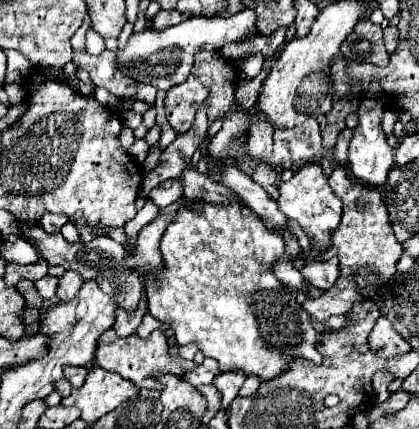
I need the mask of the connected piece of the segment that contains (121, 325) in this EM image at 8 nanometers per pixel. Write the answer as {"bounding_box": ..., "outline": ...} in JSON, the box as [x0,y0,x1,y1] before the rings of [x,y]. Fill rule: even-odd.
{"bounding_box":[112,300,146,336],"outline":[[[144,300],[140,302],[140,308],[136,312],[126,312],[126,310],[118,308],[112,330],[116,330],[116,334],[120,334],[120,336],[132,336],[144,314],[146,314],[146,302]]]}

